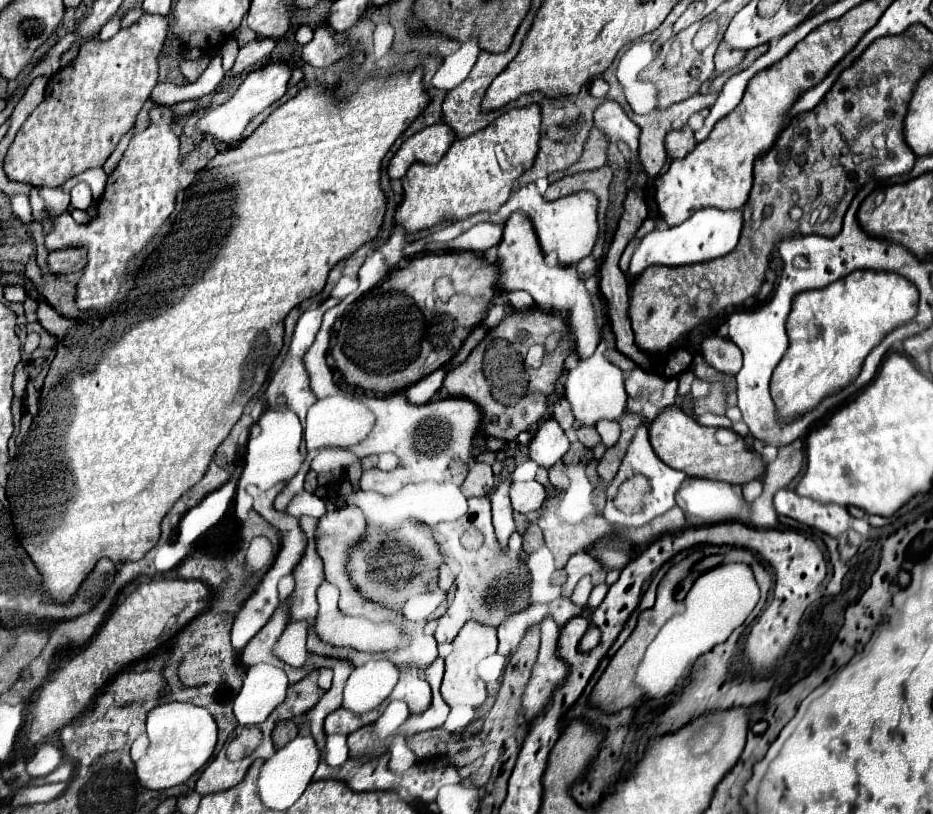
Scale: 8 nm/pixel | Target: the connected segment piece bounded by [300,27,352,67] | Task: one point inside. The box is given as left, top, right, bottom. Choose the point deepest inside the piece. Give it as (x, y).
(321, 51)

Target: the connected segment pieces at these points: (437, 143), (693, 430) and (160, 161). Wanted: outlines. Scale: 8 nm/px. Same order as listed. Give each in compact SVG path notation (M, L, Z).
M440 121L430 127L424 127L422 131L418 131L402 143L398 153L390 161L390 177L400 179L402 175L406 175L406 169L414 161L422 161L428 165L438 163L440 157L450 149L452 141L456 141L456 133L452 131L452 127L448 127L448 123Z
M672 405L656 417L648 427L648 437L652 441L652 449L656 449L656 455L672 469L680 469L686 475L692 477L704 477L704 479L716 479L726 483L738 483L744 485L752 479L758 479L764 475L764 463L760 455L754 455L746 449L744 439L738 437L732 445L720 445L714 437L716 429L708 429L702 425L696 425L690 415L686 415L680 407Z
M194 101L178 103L174 107L154 105L150 111L152 123L130 139L118 167L112 171L112 175L108 175L104 195L96 205L96 217L84 225L78 225L66 211L54 221L54 229L46 235L48 251L70 247L88 251L88 261L76 285L76 307L80 311L104 311L110 307L126 281L128 261L136 257L162 229L174 211L178 191L188 187L194 181L194 175L218 153L216 145L202 141L192 153L180 159L180 139L170 129L170 121L176 115L180 117L190 111L194 111Z

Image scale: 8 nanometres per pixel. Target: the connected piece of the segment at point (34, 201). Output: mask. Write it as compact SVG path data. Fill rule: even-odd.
M34 187L32 193L30 193L30 205L32 205L32 217L34 217L36 221L40 221L40 219L44 217L44 203L42 203L42 199L38 197L38 189L36 189L36 187Z

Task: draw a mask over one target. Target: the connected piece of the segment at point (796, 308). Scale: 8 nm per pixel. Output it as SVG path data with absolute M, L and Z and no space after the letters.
M854 271L820 291L804 291L796 295L786 321L790 347L774 369L770 381L770 395L778 419L790 423L812 411L822 399L848 387L858 377L866 355L894 327L912 321L916 311L916 287L896 273Z

